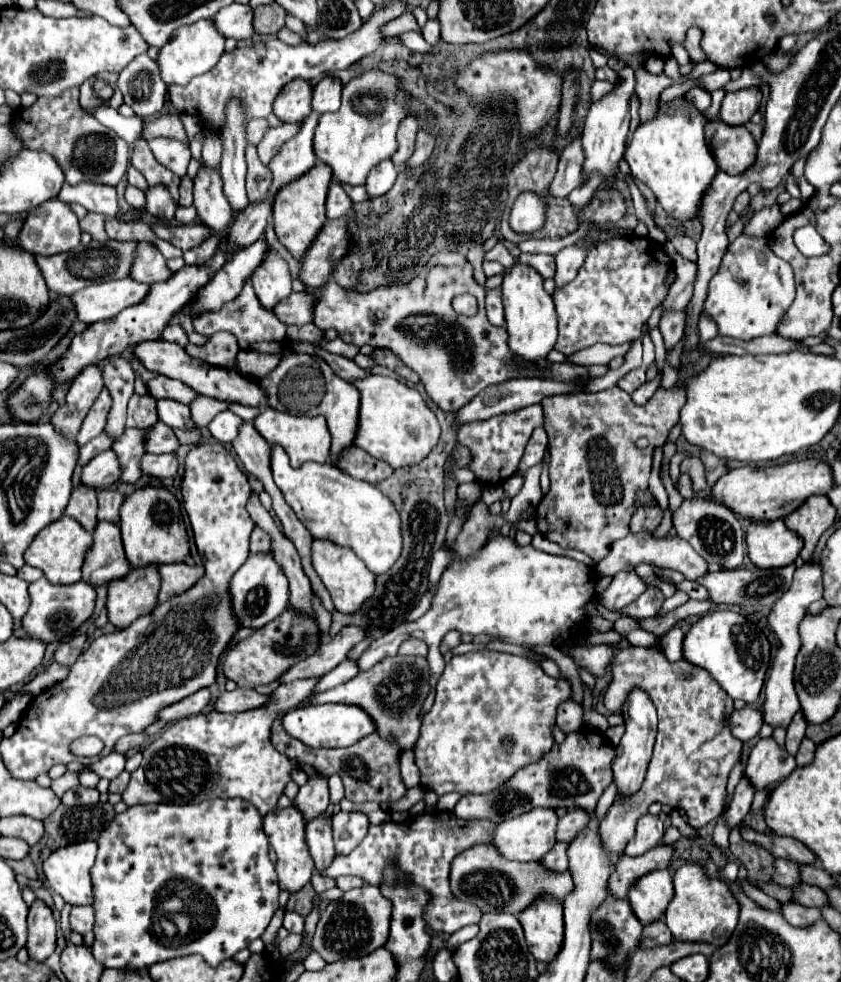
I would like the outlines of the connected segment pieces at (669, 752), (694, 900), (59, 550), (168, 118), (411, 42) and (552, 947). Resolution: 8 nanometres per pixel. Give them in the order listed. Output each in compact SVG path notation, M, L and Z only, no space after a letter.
M645 647L621 649L613 659L611 669L613 681L605 693L605 707L609 711L620 712L629 691L643 687L659 713L659 733L641 789L631 795L617 795L599 827L605 847L611 857L617 859L633 837L637 819L643 817L647 807L655 801L669 805L671 809L683 809L689 815L689 825L693 829L701 829L717 819L723 813L729 771L741 757L743 743L729 733L725 721L727 711L723 713L723 709L727 709L729 695L705 669L683 659L669 663L659 649Z
M683 865L673 873L675 897L667 907L665 923L677 941L705 941L725 945L737 925L739 901L723 881L707 879L699 865Z
M59 517L57 521L53 521L51 525L47 525L29 545L29 549L25 551L25 563L31 567L37 567L43 571L43 575L51 581L51 583L77 583L81 581L81 567L85 563L85 555L91 549L93 543L93 535L87 529L81 529L81 525L77 525L77 521L73 521L71 517Z
M163 115L151 123L143 125L143 137L145 139L153 139L153 137L171 137L171 139L179 139L183 143L187 143L185 137L185 129L183 123L179 121L177 115Z
M417 31L399 33L399 41L401 41L405 47L413 49L413 51L429 51L429 49L431 49L431 45L429 45L429 43L423 39L423 35L417 33Z
M543 897L521 911L519 921L533 957L549 963L563 945L563 907Z

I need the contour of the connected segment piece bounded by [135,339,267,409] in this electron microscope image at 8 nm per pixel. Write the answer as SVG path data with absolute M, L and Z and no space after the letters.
M163 339L145 341L145 343L139 343L135 347L135 355L147 369L151 369L155 373L161 373L161 375L167 375L171 379L179 379L185 385L189 385L193 391L197 391L199 395L213 397L213 399L219 399L219 401L227 401L227 403L241 403L241 405L249 405L249 407L259 407L259 409L267 407L265 391L259 387L257 381L247 379L247 377L239 375L237 371L205 365L203 361L197 361L197 359L189 357L185 353L185 349L181 349L179 345L167 343Z

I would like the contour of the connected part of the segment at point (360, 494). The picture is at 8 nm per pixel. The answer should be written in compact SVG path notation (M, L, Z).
M271 445L271 473L285 501L313 537L351 547L375 575L385 573L401 555L403 539L399 513L389 497L385 497L375 485L353 479L329 463L321 465L309 461L299 469L293 469L281 445Z

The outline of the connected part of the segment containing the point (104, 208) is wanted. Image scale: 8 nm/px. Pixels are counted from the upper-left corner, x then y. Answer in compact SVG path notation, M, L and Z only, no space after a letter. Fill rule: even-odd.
M81 183L81 185L63 185L59 191L59 199L65 203L79 203L87 211L103 213L107 217L115 217L119 213L115 187L97 185L97 183Z

